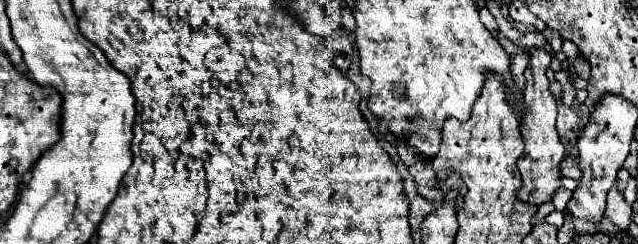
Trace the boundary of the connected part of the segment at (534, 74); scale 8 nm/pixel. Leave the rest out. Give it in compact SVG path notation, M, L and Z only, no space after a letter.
M526 48L526 54L530 58L528 68L524 72L526 114L522 116L522 124L520 124L520 134L524 138L524 156L518 160L518 170L522 174L524 186L518 192L518 196L526 202L542 204L542 202L548 202L552 198L552 192L560 188L562 174L558 170L558 164L564 158L564 144L560 142L560 136L556 132L556 100L554 100L554 94L548 90L548 78L544 76L552 56L542 48Z

